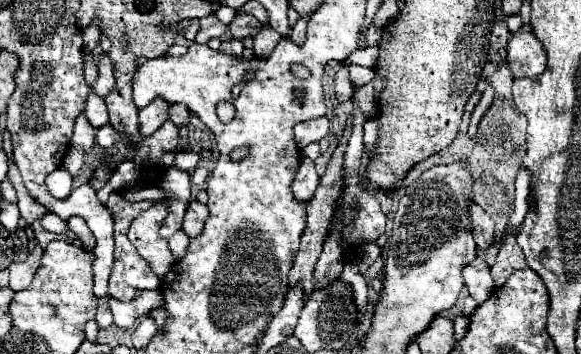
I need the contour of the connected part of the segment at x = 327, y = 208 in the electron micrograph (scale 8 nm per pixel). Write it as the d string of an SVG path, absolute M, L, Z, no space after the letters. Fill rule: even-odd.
M350 122L344 130L344 136L340 140L340 144L336 146L334 154L332 154L332 160L324 172L324 176L320 178L320 184L314 192L314 198L310 198L306 210L308 210L308 218L306 218L306 230L302 234L302 242L300 242L300 248L298 248L298 254L296 254L296 260L294 260L294 266L290 270L290 286L302 286L304 288L304 294L310 294L314 290L314 278L312 278L312 270L314 270L314 264L318 260L318 256L322 254L322 244L326 240L326 234L330 230L330 224L332 224L332 218L334 218L334 206L336 206L336 200L340 196L340 190L342 190L342 162L344 162L344 154L346 154L346 146L348 146L348 138L350 138Z

